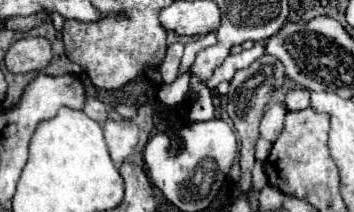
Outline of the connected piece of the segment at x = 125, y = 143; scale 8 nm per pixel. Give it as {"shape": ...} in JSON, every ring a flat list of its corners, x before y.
{"shape":[[106,120,104,136,110,150,110,156,116,164,128,158,138,142,138,126,132,120]]}

